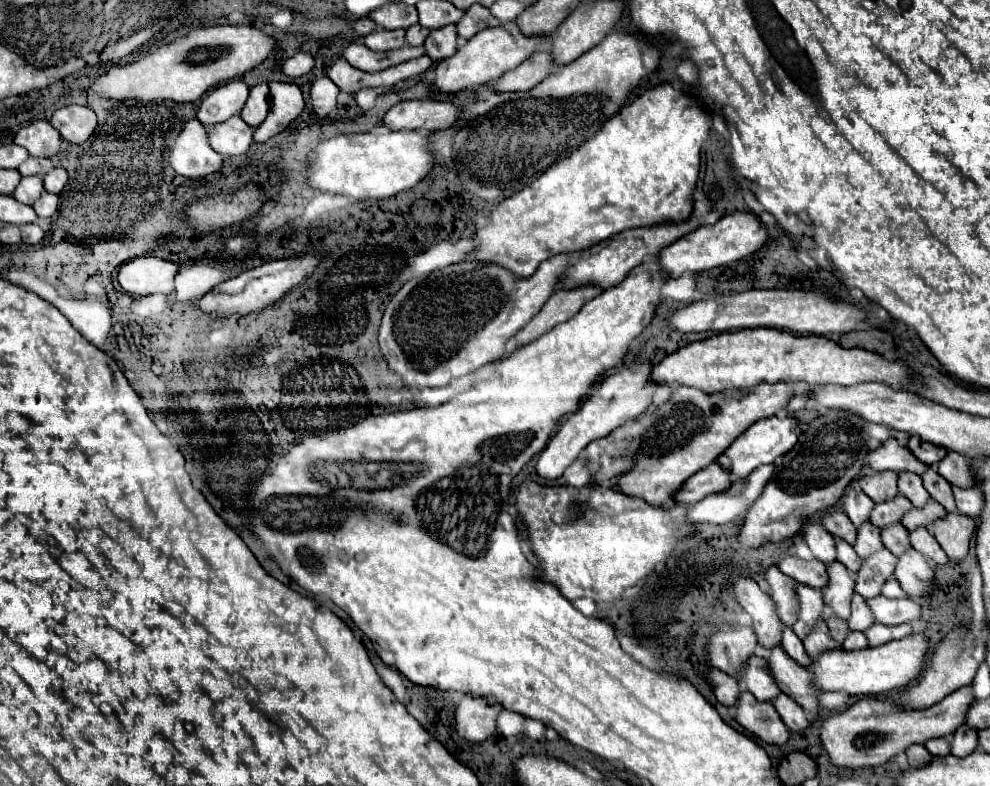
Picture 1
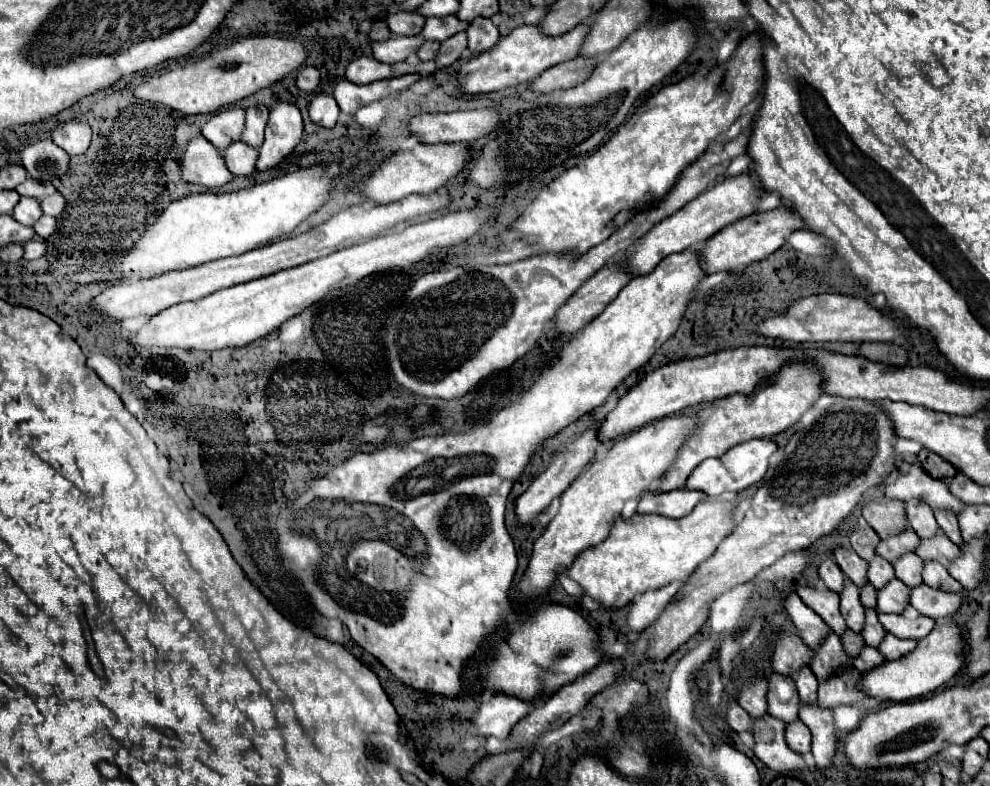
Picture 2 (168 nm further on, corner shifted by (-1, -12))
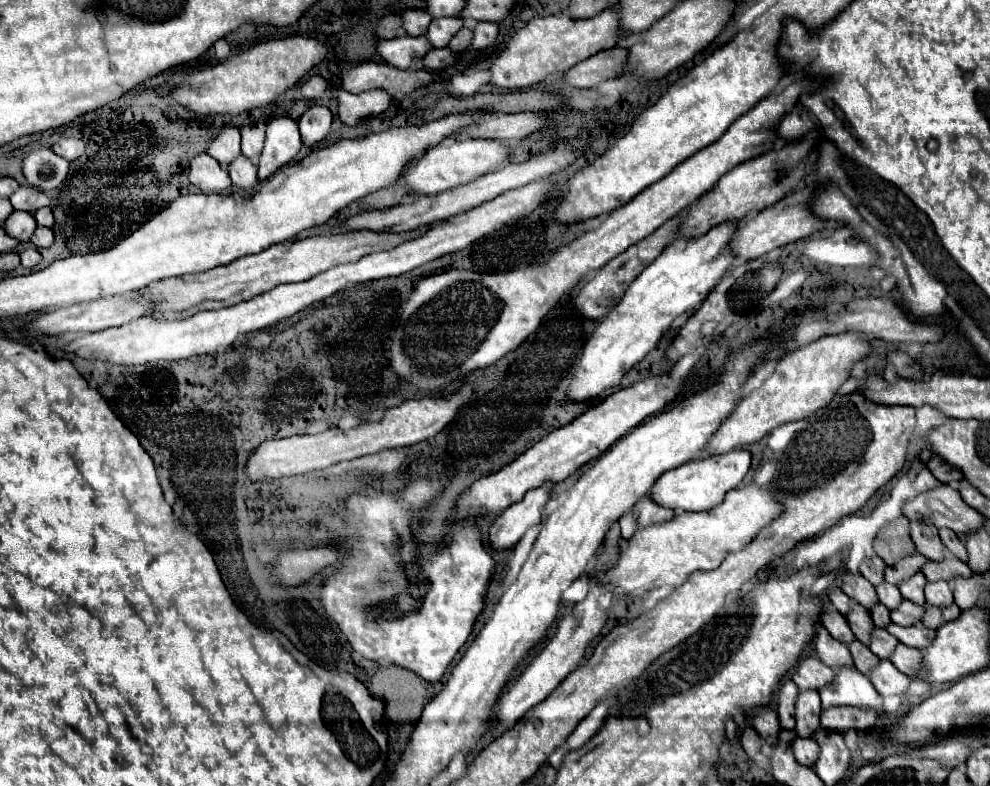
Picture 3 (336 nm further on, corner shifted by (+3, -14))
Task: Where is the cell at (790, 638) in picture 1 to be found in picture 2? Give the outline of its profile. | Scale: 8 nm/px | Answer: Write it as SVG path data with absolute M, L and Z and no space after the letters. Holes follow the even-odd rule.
M803 668L799 674L795 674L795 684L797 684L797 692L803 704L815 704L817 702L817 678L809 668Z

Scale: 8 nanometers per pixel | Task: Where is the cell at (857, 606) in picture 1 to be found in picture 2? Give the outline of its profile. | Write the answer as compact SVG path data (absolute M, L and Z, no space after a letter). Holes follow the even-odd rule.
M867 608L867 620L865 620L865 630L861 632L863 634L863 638L865 638L865 642L869 644L869 646L879 646L881 644L881 640L883 640L883 636L887 634L885 632L885 628L881 626L881 622L877 620L877 612L873 610L873 608Z

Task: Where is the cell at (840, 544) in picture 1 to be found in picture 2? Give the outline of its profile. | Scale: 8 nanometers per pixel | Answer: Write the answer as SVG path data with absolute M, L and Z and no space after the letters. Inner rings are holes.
M865 584L861 588L861 602L865 608L875 608L875 602L877 602L877 590L871 586L871 584Z

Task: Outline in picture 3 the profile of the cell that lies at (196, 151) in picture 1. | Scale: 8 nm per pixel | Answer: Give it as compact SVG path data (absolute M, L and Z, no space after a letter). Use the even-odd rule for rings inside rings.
M199 154L191 160L189 182L205 194L223 192L223 190L231 188L229 172L223 170L221 164L217 164L217 160L213 160L213 156L209 156L209 154Z

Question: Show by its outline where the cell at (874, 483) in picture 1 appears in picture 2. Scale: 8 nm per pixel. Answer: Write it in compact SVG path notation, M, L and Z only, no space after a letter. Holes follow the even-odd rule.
M869 502L867 506L863 506L861 514L867 520L867 524L879 534L881 540L897 536L909 528L903 502Z

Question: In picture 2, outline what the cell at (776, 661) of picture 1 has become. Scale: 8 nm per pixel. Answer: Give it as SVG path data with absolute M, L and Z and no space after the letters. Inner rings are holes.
M817 704L799 706L799 720L813 734L813 756L817 768L825 770L833 764L833 756L837 752L837 736L833 724L833 710L823 710Z

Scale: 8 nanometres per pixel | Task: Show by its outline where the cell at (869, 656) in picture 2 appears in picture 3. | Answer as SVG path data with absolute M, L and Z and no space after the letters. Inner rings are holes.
M879 660L879 664L873 666L869 672L869 680L881 696L899 694L909 686L909 678L901 674L889 660Z

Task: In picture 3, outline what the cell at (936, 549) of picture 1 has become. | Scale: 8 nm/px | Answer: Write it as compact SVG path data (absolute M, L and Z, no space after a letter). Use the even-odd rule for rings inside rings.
M927 582L925 586L925 598L929 600L929 604L933 606L949 606L953 604L953 594L949 588L949 582Z

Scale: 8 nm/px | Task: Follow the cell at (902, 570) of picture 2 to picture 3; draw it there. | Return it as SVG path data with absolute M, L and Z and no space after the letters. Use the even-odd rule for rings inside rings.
M917 572L913 574L909 580L903 580L899 584L899 590L901 590L901 596L915 602L915 604L923 604L925 602L925 596L923 596L923 586L925 586L925 574L923 572Z

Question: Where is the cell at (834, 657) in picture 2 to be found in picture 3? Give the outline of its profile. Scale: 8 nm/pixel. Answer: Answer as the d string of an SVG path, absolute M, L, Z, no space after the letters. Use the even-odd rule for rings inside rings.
M841 666L835 672L837 674L833 682L819 688L823 708L829 708L831 704L849 704L859 708L881 710L881 696L865 674L857 672L857 668L851 666Z

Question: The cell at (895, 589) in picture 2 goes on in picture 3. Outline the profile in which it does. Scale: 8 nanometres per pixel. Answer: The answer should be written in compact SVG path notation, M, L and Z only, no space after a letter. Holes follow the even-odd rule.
M903 598L899 608L891 610L891 622L899 626L915 626L921 622L921 614L923 614L923 606L913 604L911 600Z

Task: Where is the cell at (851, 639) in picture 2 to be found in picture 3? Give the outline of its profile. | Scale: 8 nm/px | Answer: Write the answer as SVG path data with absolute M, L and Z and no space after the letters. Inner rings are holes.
M853 640L849 646L849 652L851 652L851 656L853 656L853 662L855 662L855 668L859 670L859 672L865 672L865 674L869 674L869 668L873 668L875 664L877 664L877 656L865 646L865 644L861 644L859 640Z

